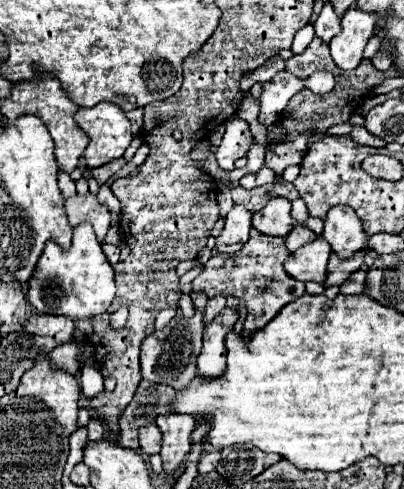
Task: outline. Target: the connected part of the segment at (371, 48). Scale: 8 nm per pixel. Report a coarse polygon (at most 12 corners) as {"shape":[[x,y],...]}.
{"shape":[[384,30],[372,36],[363,57],[371,60],[384,40]]}

